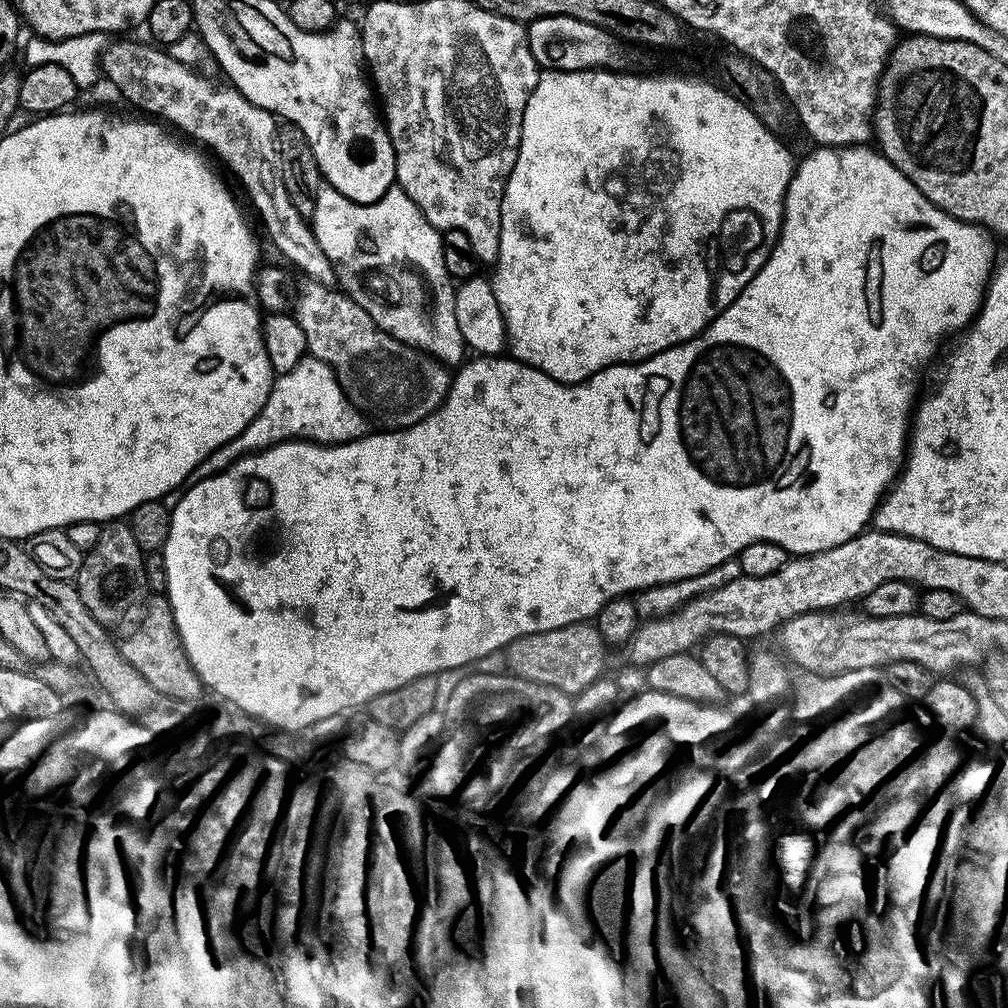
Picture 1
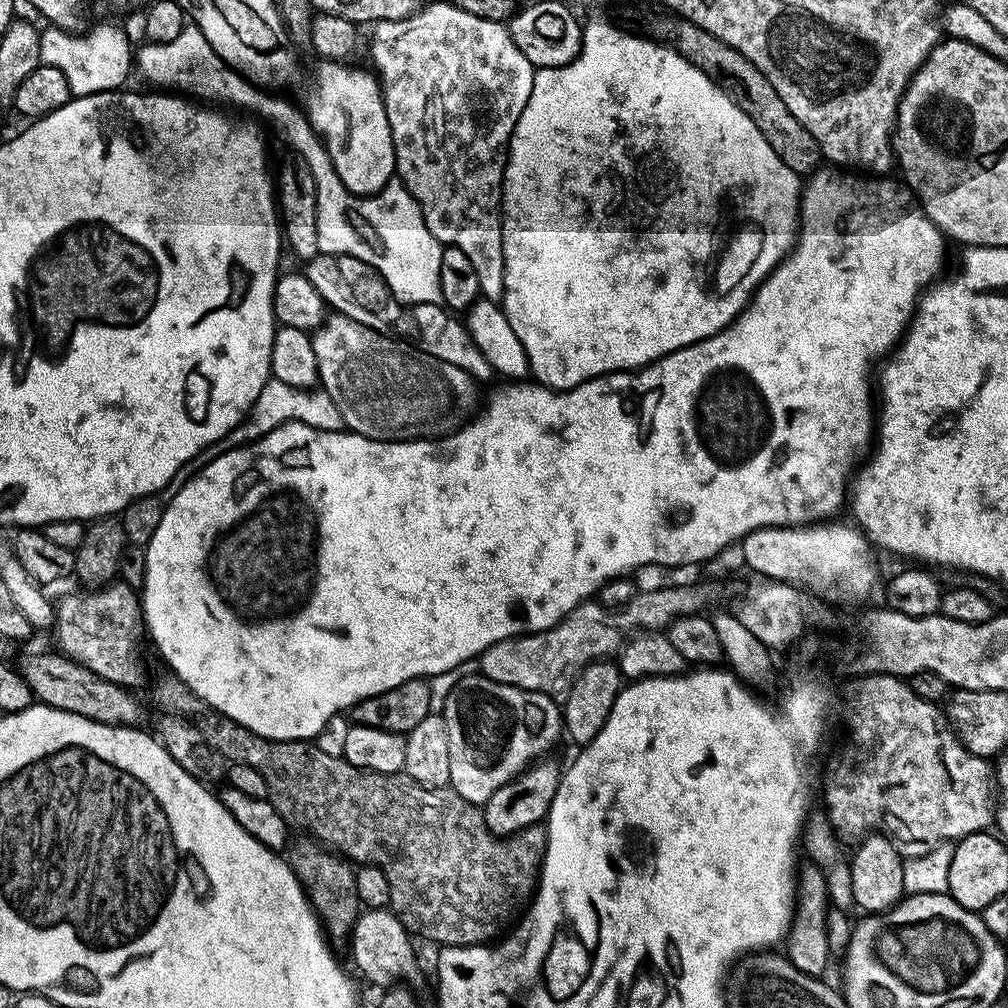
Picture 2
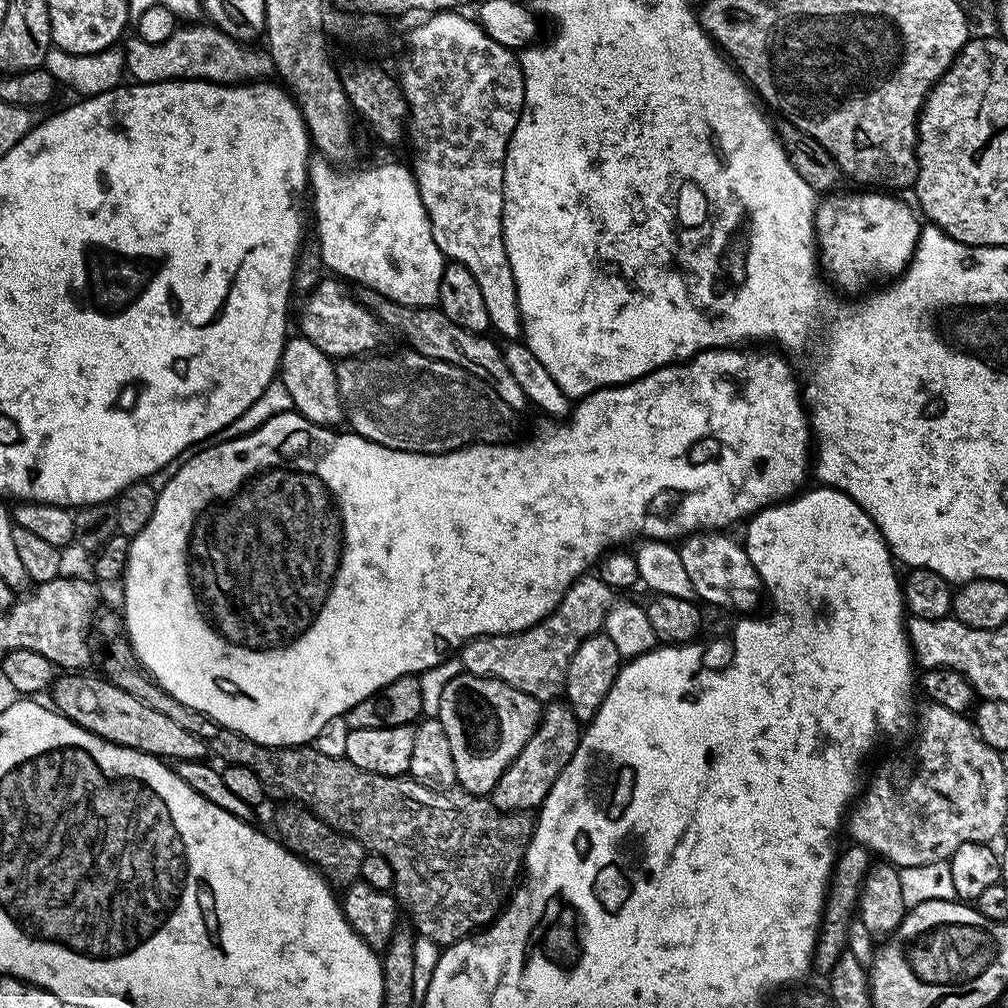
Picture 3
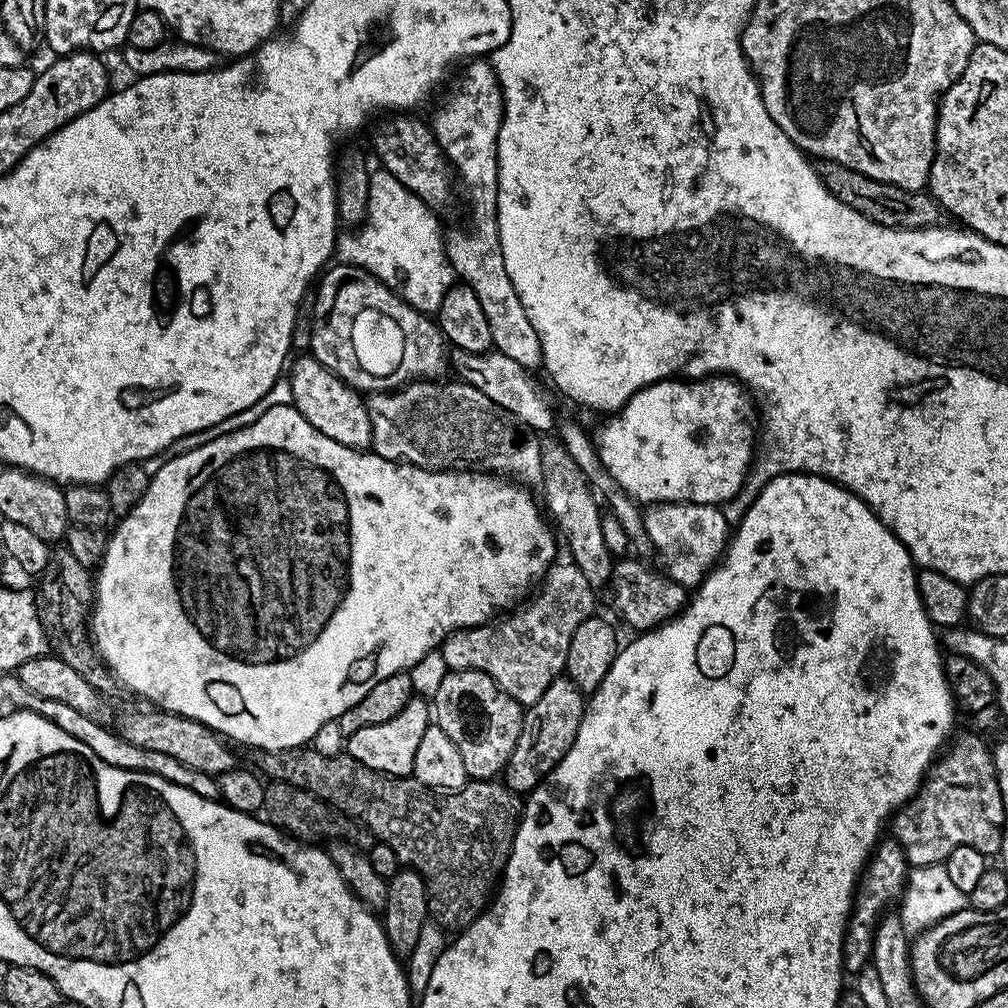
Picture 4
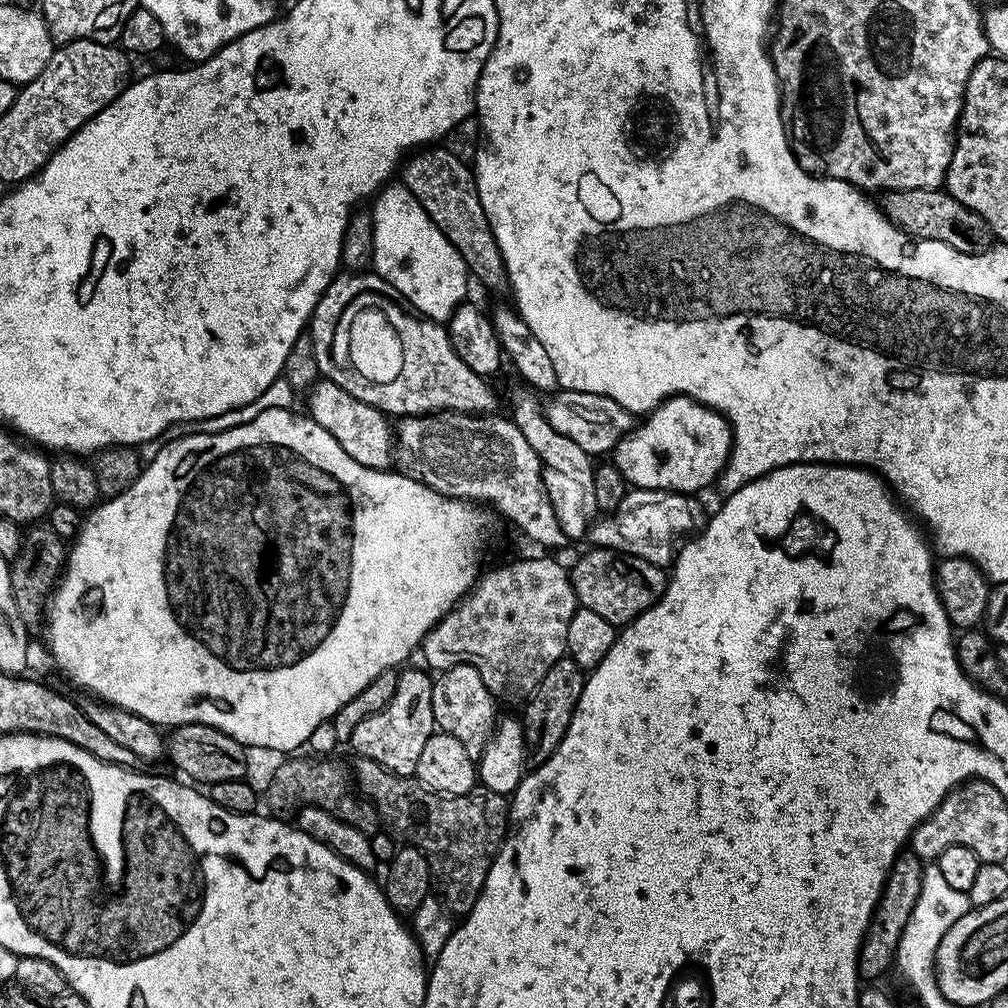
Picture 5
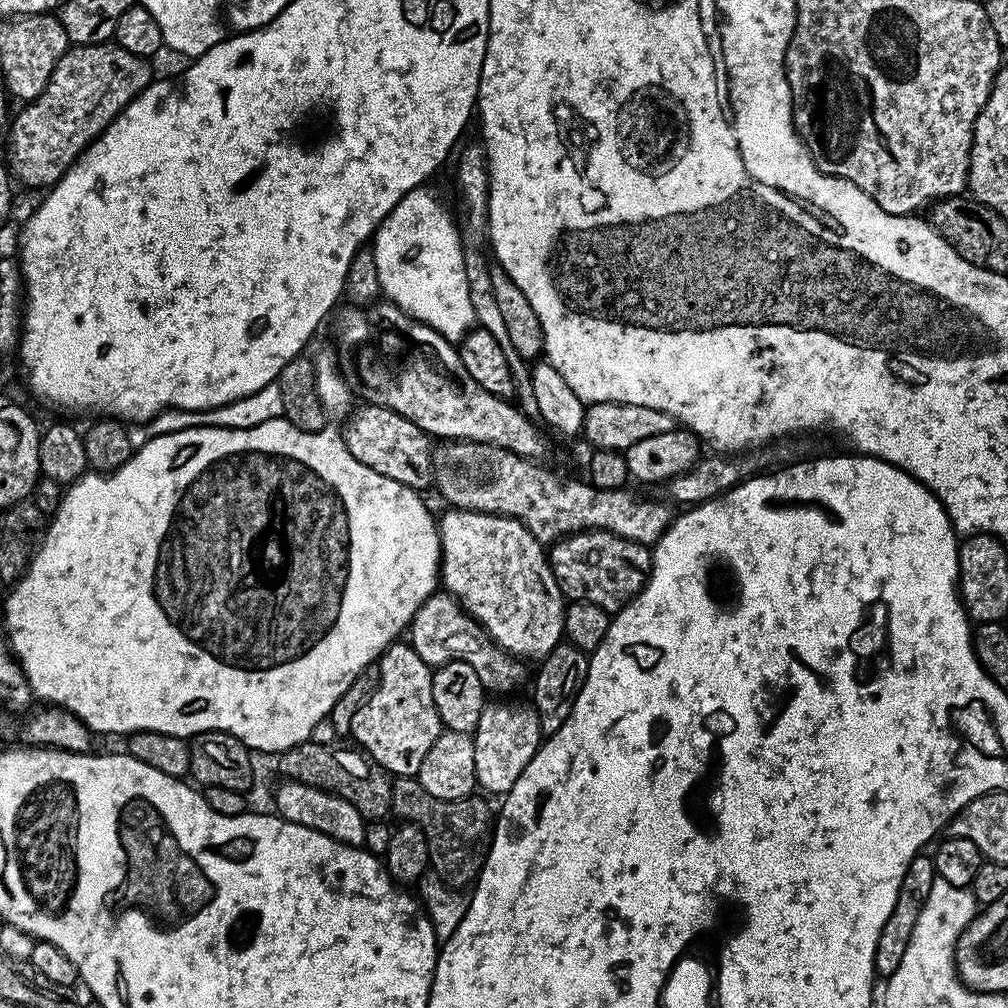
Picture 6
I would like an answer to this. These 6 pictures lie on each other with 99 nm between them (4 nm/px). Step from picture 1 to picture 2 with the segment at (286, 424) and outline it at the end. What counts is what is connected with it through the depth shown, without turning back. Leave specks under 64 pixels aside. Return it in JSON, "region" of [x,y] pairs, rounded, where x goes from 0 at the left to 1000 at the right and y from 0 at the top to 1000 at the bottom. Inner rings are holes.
{"region":[[[267,376],[266,381],[256,391],[249,409],[242,415],[242,420],[237,421],[228,431],[224,431],[215,440],[204,442],[190,455],[189,463],[201,466],[212,454],[216,454],[221,448],[227,448],[230,444],[237,444],[239,440],[248,440],[252,437],[259,437],[264,431],[268,431],[276,423],[281,421],[303,421],[315,427],[324,429],[336,429],[341,425],[341,416],[331,403],[331,399],[320,387],[307,387],[305,385],[293,385],[284,383],[284,379],[276,379]]]}

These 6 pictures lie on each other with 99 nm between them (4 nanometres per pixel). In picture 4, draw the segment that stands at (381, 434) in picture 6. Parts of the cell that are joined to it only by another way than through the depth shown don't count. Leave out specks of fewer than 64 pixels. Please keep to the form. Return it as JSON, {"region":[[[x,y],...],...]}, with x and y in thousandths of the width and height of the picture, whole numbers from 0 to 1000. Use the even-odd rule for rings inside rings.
{"region":[[[298,351],[294,355],[294,358],[289,358],[284,373],[290,388],[290,404],[300,411],[300,415],[304,415],[304,419],[308,419],[308,423],[312,423],[312,427],[323,431],[323,435],[331,435],[331,438],[344,444],[364,445],[369,438],[369,424],[362,394],[323,367],[323,363],[319,363],[313,353]]]}

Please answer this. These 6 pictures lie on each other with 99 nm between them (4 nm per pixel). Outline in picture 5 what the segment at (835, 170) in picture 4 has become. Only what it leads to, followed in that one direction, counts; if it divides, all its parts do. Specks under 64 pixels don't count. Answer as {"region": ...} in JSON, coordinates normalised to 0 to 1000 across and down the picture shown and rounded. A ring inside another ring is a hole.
{"region":[[[936,186],[908,187],[907,188],[881,188],[871,198],[871,205],[880,218],[888,226],[911,238],[930,238],[938,240],[938,244],[946,244],[951,250],[974,250],[985,241],[986,235],[978,216],[962,204],[954,204],[950,196],[946,196]]]}

